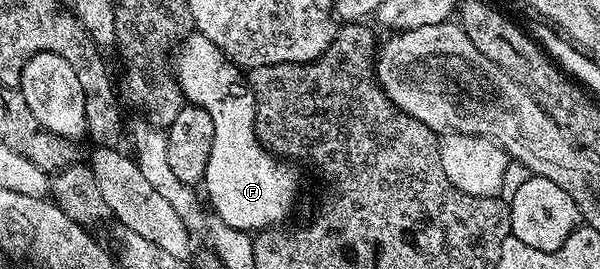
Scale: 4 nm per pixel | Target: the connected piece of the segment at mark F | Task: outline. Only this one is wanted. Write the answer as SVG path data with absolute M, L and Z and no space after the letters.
M194 31L181 38L176 46L171 57L171 72L177 79L177 86L181 88L182 98L190 105L203 107L203 111L207 111L207 115L211 115L211 120L215 122L215 143L207 159L203 193L205 189L204 196L207 201L209 196L209 201L217 212L216 220L247 234L280 226L284 222L281 220L292 211L293 204L297 201L296 169L298 168L294 164L274 157L257 140L255 99L241 66L234 63L227 55L223 55L223 51L219 51L219 47L215 47L215 43L207 39L207 35Z

